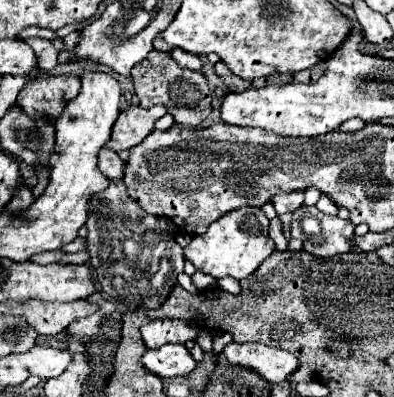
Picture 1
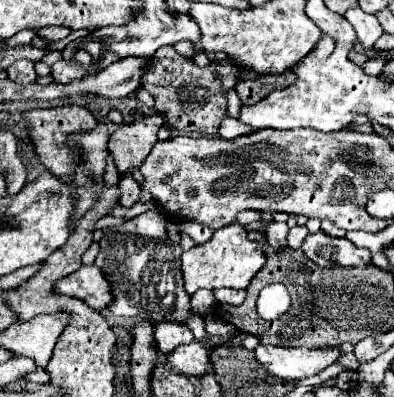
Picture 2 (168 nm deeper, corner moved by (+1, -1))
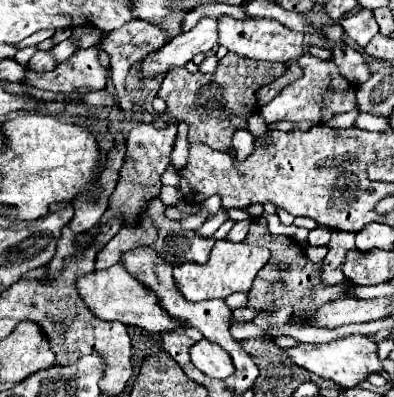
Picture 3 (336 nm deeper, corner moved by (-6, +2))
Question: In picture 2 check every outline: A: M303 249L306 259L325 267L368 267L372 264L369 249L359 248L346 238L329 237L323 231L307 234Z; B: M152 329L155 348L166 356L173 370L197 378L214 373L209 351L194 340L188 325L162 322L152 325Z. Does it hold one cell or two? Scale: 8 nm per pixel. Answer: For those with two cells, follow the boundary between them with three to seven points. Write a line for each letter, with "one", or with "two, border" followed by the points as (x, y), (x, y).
A: one
B: two, border (194, 340), (179, 344), (166, 356)

